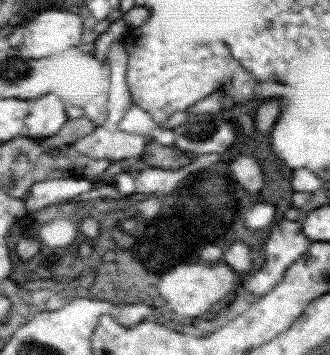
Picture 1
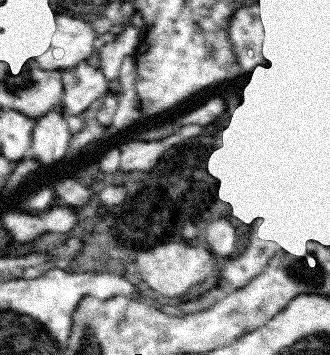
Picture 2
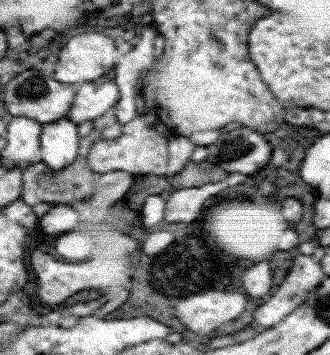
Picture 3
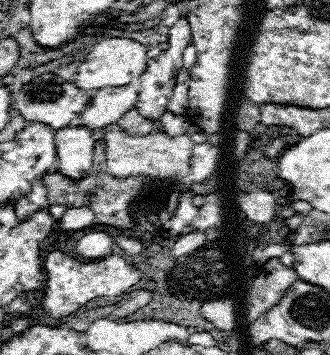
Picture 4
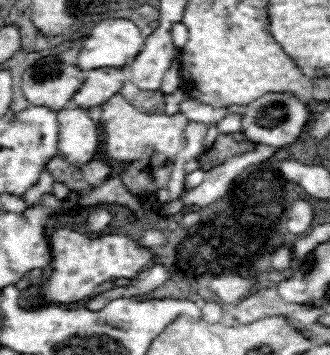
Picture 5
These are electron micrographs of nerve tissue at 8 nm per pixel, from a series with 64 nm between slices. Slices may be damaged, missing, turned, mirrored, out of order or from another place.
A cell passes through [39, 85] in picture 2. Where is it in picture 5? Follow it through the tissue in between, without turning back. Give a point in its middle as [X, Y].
[49, 82]

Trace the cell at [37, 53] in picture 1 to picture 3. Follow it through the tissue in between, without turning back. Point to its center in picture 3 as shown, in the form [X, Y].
[83, 59]

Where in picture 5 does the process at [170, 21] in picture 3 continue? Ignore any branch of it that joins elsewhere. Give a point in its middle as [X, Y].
[231, 60]

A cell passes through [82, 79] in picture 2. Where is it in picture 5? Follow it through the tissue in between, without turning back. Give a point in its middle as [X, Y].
[103, 83]

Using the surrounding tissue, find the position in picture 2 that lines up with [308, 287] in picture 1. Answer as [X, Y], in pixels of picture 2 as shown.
[291, 279]

